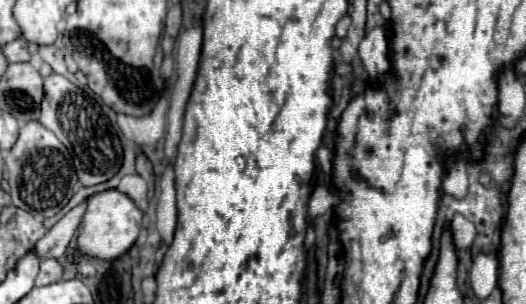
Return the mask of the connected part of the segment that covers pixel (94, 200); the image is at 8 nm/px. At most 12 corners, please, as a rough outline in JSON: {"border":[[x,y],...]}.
{"border":[[119,190],[87,198],[77,246],[115,260],[135,244],[143,212]]}

